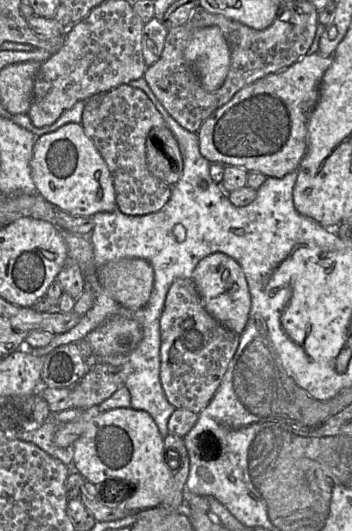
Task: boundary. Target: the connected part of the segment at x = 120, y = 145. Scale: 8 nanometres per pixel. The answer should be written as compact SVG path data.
M120 84L107 92L93 95L85 101L81 125L112 176L117 209L126 215L145 215L160 210L168 202L172 186L154 176L146 161L146 137L149 131L154 127L164 127L166 123L144 91L129 84Z

